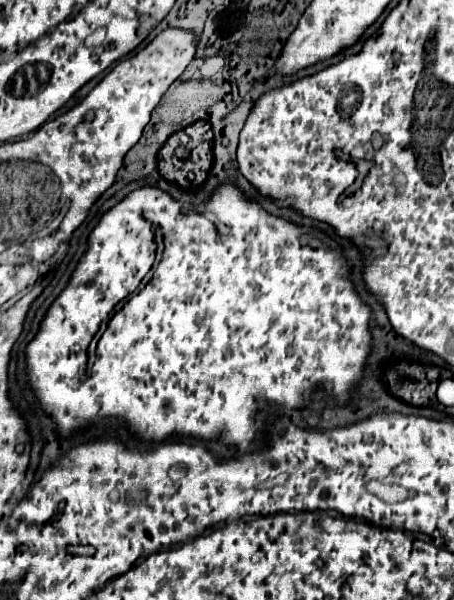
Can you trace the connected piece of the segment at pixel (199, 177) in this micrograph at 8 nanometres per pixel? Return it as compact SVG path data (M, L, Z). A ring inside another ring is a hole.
M196 121L192 123L190 127L174 133L166 143L164 147L160 149L158 153L158 173L170 181L170 183L176 183L180 189L188 191L188 189L198 189L204 185L204 181L208 179L208 173L210 173L210 167L212 167L212 161L214 161L214 153L212 153L212 127L210 123L206 121ZM178 145L184 145L184 147L190 147L192 155L188 161L180 161L174 157L174 149Z

